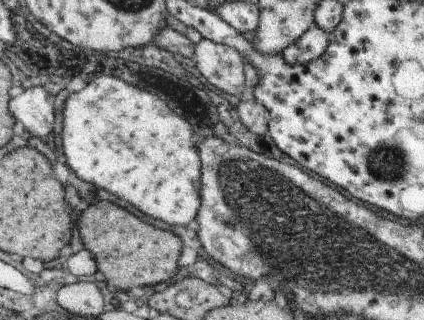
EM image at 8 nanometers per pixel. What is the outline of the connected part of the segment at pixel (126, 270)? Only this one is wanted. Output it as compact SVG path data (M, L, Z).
M113 202L89 206L83 212L79 226L85 248L93 252L97 266L105 274L107 282L117 288L129 290L133 287L153 286L178 273L177 260L184 246L181 238L169 230L155 228L153 224L137 218L135 214L115 206Z

